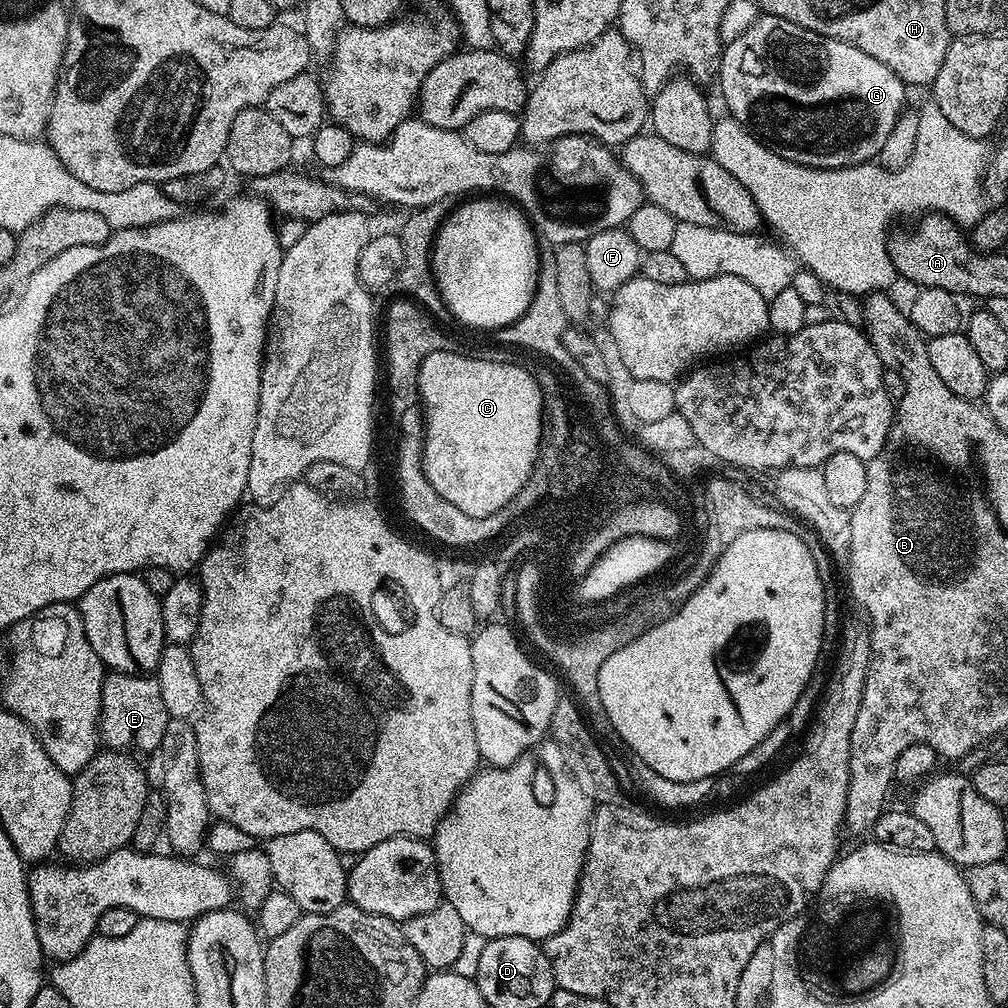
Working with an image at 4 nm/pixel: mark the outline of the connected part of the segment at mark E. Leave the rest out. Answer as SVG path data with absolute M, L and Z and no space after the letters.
M113 671L105 675L100 703L100 738L109 749L133 750L132 748L137 748L140 752L159 753L168 720L166 702L162 702L162 690L158 686L155 675Z

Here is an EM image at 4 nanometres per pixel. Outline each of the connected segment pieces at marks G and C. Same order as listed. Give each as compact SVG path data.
M767 14L761 15L760 19L754 22L754 26L750 26L750 30L746 30L746 34L742 34L742 38L734 38L734 42L723 45L720 54L719 80L720 92L724 95L725 106L728 107L727 115L731 119L737 120L740 124L751 129L783 160L805 164L811 168L845 168L875 161L880 155L890 130L894 130L901 112L906 108L906 104L904 104L906 86L898 78L898 74L894 74L894 70L890 70L890 66L882 66L882 62L878 62L878 58L870 58L870 54L862 54L862 50L858 50L858 46L850 46L841 40L826 38L822 34L814 34L814 30L806 30L794 22L786 22L782 18Z
M440 348L437 352L426 354L420 364L420 397L419 403L424 408L426 417L424 425L424 447L422 449L422 476L429 480L432 491L440 495L447 505L462 515L470 515L475 519L486 518L502 510L507 503L515 501L516 495L527 484L535 470L539 458L542 439L542 421L545 419L544 398L540 384L527 367L520 364L507 364L504 360L483 360L480 356L463 356L460 352L452 352L448 348Z

